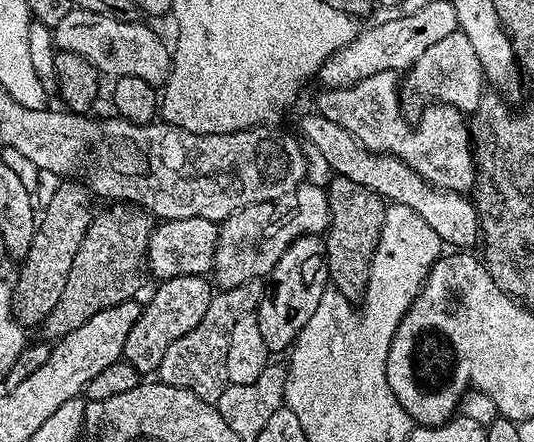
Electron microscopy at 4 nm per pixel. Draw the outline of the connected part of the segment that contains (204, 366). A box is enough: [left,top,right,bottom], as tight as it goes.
[157,279,265,404]

